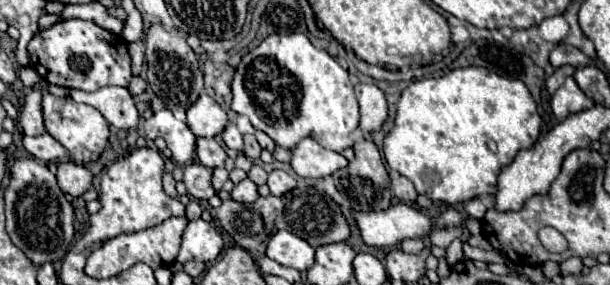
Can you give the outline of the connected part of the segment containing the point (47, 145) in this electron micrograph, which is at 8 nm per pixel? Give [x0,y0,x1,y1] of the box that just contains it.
[24,134,68,162]

